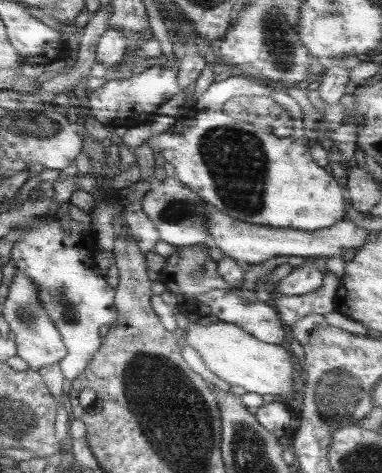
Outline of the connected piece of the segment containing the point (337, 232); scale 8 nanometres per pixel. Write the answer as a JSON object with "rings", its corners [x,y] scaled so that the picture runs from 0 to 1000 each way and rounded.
{"rings":[[[550,440],[545,444],[545,490],[550,490],[550,512],[545,520],[565,520],[586,541],[607,545],[628,567],[644,567],[649,558],[681,558],[712,541],[791,541],[791,545],[827,545],[827,541],[880,541],[880,537],[901,537],[906,529],[911,533],[927,533],[937,524],[953,520],[958,512],[958,486],[937,482],[932,474],[911,469],[906,461],[895,461],[890,469],[869,474],[864,482],[848,482],[848,486],[817,486],[817,490],[791,490],[791,486],[759,486],[759,482],[696,482],[696,478],[670,478],[670,474],[649,474],[649,469],[628,469],[597,452],[581,452],[571,448],[565,440]]]}

